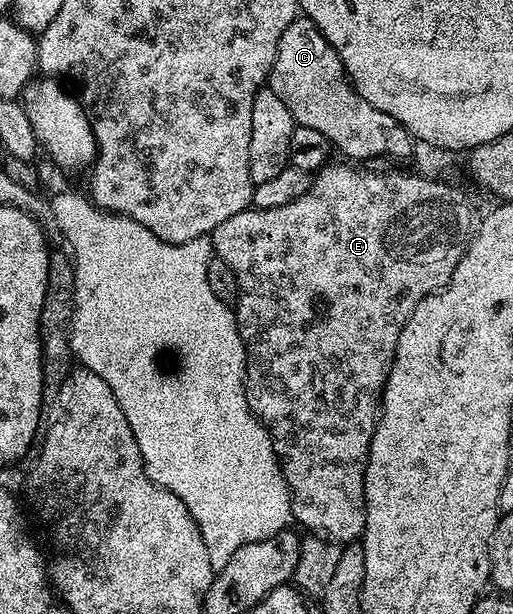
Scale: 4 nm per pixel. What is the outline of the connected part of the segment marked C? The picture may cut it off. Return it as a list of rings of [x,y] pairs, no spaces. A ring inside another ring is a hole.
[[[298,17],[283,29],[267,86],[283,105],[287,105],[287,109],[291,109],[296,126],[323,133],[338,152],[346,155],[342,155],[346,160],[377,159],[380,155],[405,159],[413,151],[415,140],[406,127],[399,125],[395,117],[363,101],[349,82],[339,53],[323,37],[315,21]]]

